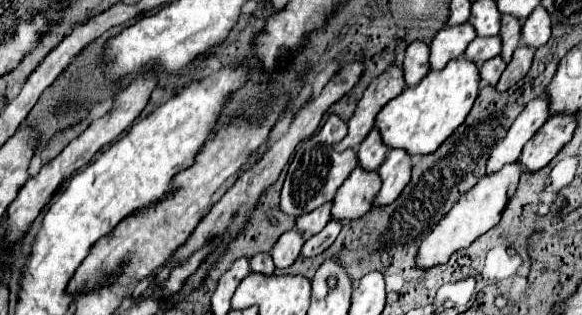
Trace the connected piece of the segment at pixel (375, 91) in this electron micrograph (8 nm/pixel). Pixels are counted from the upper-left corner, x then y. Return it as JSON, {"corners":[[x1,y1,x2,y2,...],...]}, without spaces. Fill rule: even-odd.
{"corners":[[389,66,381,76,377,76,369,88,365,90,363,98,359,100,355,114,351,116,351,120,347,122,349,126,349,134,341,140,341,144,337,146,339,150,345,148,355,148,359,146,367,134,371,132,371,128,375,126,375,118,379,114,379,110,395,96,399,96,405,90,405,78,403,78,403,70,399,66]]}

